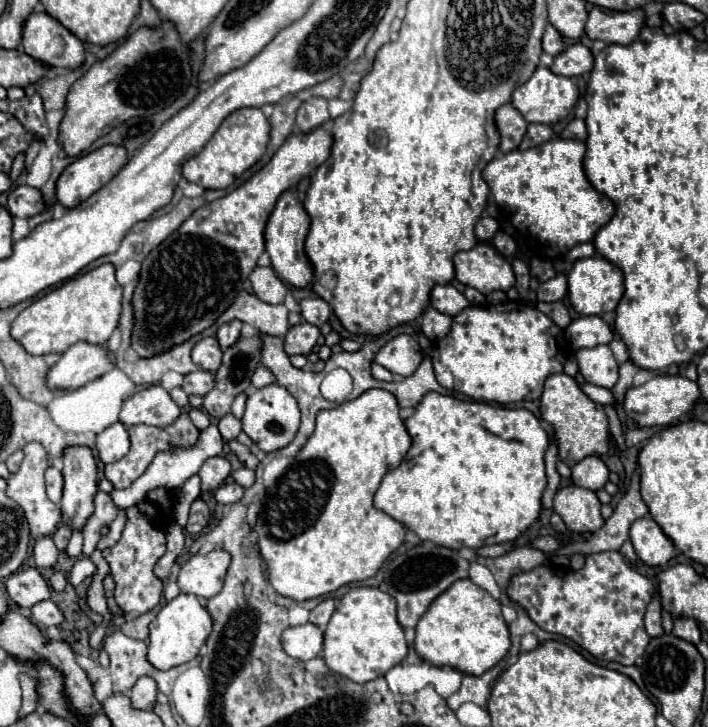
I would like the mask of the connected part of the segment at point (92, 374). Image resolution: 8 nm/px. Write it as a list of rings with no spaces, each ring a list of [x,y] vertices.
[[[78,342],[68,348],[48,370],[46,386],[50,390],[76,390],[86,382],[96,380],[96,376],[108,372],[108,368],[112,368],[112,364],[108,364],[108,354],[104,352],[104,346]]]

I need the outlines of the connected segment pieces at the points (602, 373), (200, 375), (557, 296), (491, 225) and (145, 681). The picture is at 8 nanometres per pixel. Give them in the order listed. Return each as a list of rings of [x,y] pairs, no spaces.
[[[606,344],[578,350],[576,360],[580,374],[588,384],[610,390],[618,382],[618,362],[614,360],[612,350]]]
[[[196,370],[192,374],[184,376],[184,384],[182,390],[186,394],[196,394],[196,396],[206,396],[212,390],[214,384],[214,376],[206,370]]]
[[[558,274],[556,278],[540,284],[538,290],[536,290],[538,300],[540,302],[556,302],[556,300],[562,300],[566,296],[566,290],[568,290],[568,284],[564,284],[564,280],[566,280],[566,274]]]
[[[490,216],[480,218],[478,224],[476,224],[476,236],[478,236],[480,242],[490,242],[492,236],[496,234],[496,230],[498,230],[498,222]]]
[[[148,676],[138,678],[138,682],[132,686],[132,694],[130,694],[132,708],[152,710],[156,704],[156,694],[158,694],[158,688],[152,678],[148,678]]]

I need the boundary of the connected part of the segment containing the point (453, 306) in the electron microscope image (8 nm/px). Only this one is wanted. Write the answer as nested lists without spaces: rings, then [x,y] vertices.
[[[438,284],[430,292],[430,306],[436,308],[438,312],[442,312],[442,314],[456,316],[458,312],[462,312],[464,308],[468,308],[470,302],[454,286],[450,286],[450,284],[440,286]]]

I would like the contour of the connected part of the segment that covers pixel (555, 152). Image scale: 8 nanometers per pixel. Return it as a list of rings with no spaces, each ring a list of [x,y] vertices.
[[[558,138],[536,148],[512,150],[494,158],[482,172],[496,204],[508,212],[510,222],[546,250],[550,258],[560,258],[576,244],[590,242],[614,216],[614,204],[596,192],[584,174],[584,152],[584,142]]]

